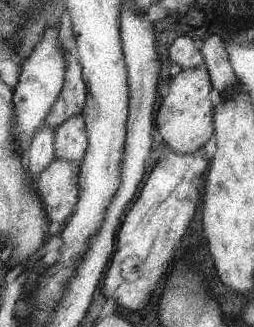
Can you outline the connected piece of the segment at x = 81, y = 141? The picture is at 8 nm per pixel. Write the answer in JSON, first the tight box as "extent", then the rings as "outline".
{"extent":[54,114,89,162],"outline":[[[82,114],[73,116],[54,132],[55,156],[67,162],[81,162],[89,148],[89,135],[85,134],[86,119]]]}

